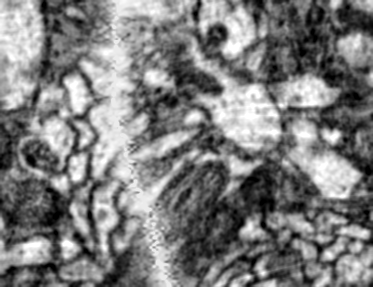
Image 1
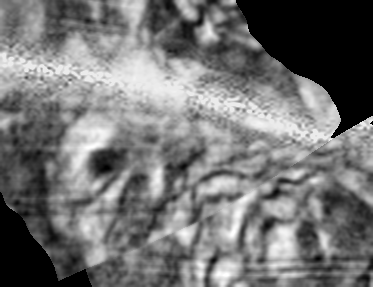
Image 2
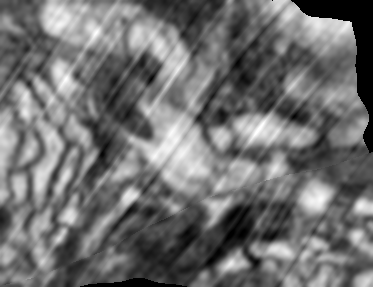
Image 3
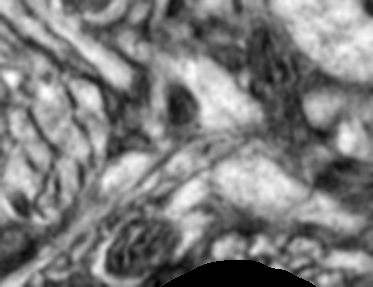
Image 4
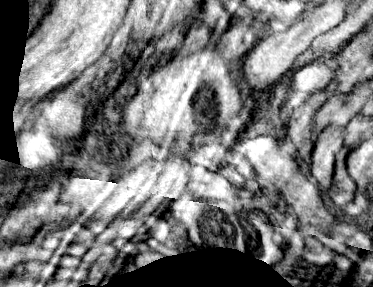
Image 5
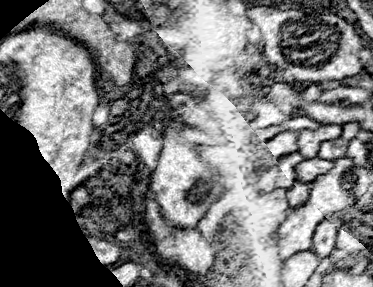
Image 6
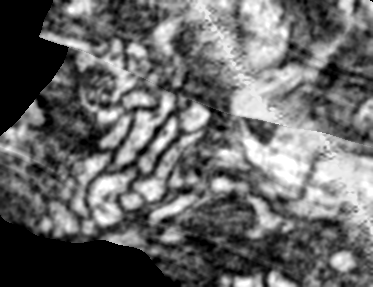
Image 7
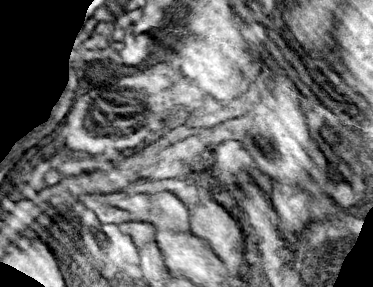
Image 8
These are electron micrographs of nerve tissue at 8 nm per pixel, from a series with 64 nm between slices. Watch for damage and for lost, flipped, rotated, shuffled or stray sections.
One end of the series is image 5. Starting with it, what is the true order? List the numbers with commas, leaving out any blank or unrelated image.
5, 4, 8, 6, 2, 1, 3, 7

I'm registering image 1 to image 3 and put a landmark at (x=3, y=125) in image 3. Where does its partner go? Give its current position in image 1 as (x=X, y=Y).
(x=59, y=121)

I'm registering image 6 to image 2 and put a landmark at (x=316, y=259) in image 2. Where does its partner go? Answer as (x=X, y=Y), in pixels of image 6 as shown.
(x=354, y=204)

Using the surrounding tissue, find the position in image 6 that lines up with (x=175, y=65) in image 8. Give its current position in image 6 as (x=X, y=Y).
(x=251, y=14)

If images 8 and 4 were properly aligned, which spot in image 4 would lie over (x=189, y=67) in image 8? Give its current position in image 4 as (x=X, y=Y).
(x=220, y=191)

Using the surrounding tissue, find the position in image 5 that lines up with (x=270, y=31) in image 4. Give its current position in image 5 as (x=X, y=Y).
(x=123, y=42)

